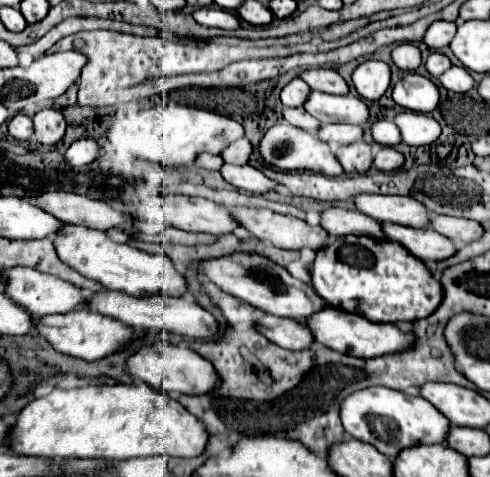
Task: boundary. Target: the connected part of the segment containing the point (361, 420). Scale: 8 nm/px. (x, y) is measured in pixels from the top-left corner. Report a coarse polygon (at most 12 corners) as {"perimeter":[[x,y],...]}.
{"perimeter":[[368,387],[342,401],[350,437],[392,459],[444,443],[424,397]]}

